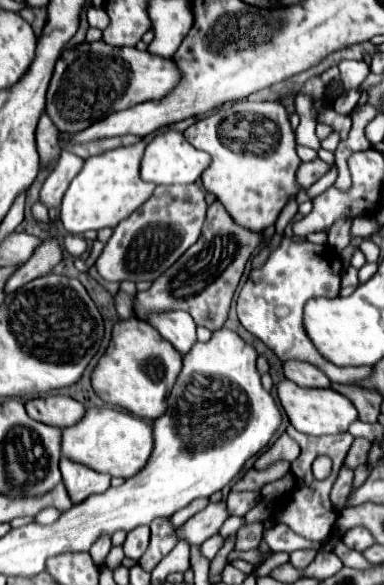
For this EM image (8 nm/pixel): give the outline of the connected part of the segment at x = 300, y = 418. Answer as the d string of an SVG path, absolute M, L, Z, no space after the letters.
M283 379L277 385L277 397L289 417L289 423L305 435L335 435L347 431L349 425L357 419L355 405L345 395L333 389L305 389L289 379Z

